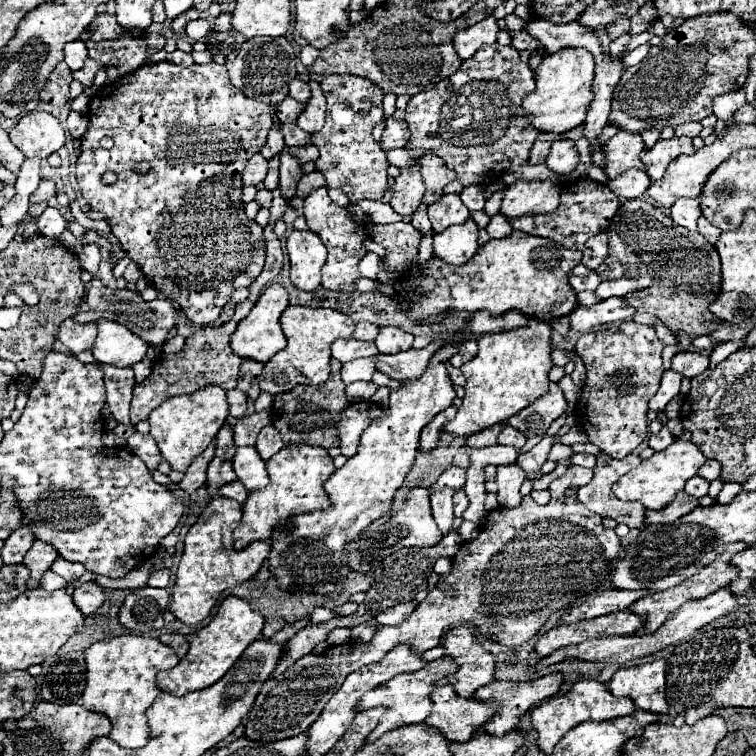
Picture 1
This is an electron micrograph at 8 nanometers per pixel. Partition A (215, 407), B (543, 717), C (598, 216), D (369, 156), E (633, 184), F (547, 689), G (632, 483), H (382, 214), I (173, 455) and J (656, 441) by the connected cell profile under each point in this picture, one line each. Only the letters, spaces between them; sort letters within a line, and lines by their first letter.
A I
B
C
D
E
F
G
H
J

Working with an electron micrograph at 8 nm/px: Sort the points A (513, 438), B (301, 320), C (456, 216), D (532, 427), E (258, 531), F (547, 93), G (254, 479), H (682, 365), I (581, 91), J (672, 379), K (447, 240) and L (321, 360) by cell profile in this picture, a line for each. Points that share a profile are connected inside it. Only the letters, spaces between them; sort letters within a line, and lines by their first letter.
A
B L
C
D
E
F I
G
H
J
K

